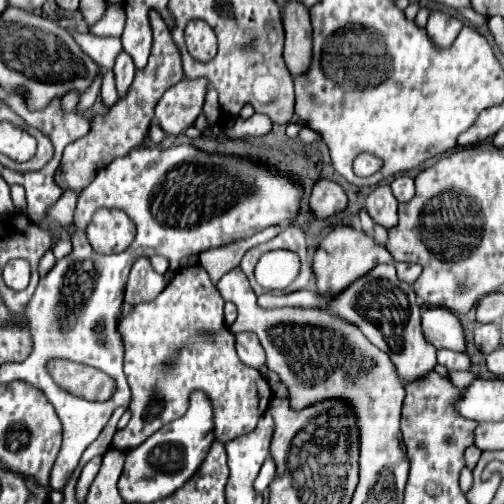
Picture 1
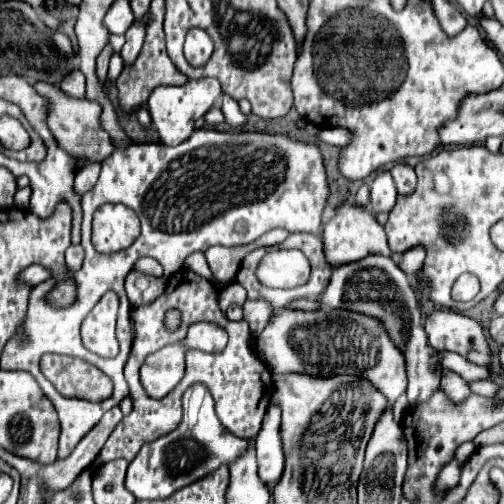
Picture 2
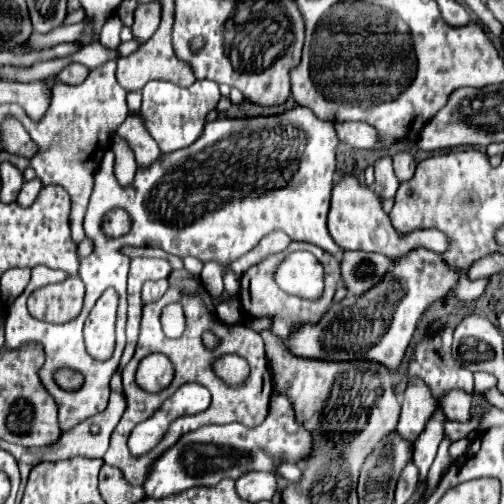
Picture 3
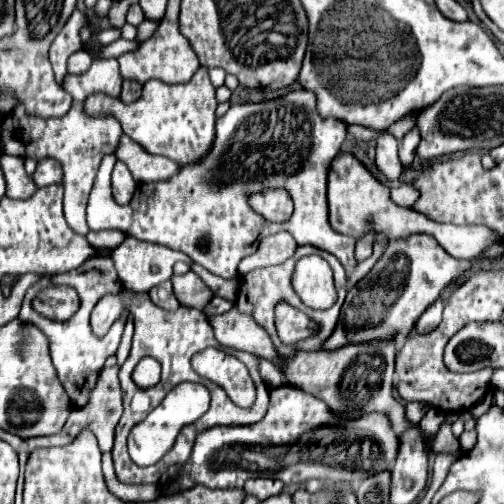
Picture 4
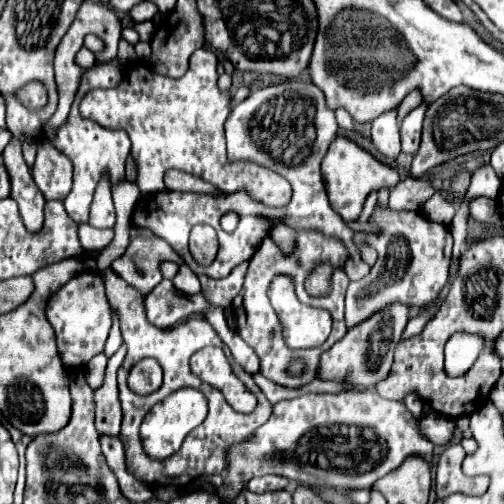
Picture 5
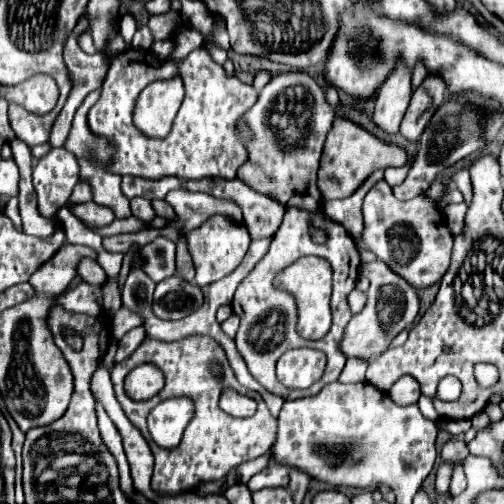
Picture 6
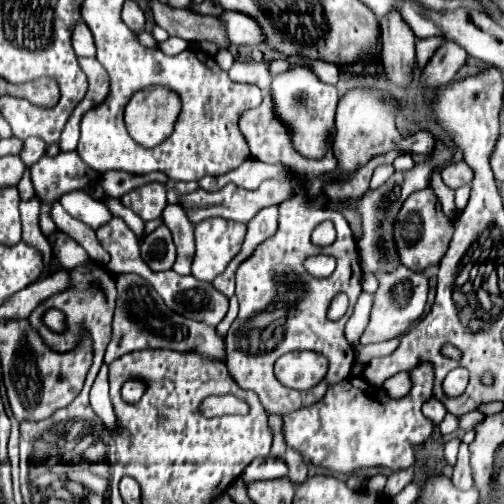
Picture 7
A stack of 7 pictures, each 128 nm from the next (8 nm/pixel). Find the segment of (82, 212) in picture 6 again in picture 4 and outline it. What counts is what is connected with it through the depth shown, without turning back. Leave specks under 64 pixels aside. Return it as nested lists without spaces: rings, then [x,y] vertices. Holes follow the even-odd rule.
[[[294,90],[278,100],[260,102],[260,104],[238,104],[230,106],[230,110],[216,120],[216,140],[208,150],[208,156],[200,160],[200,164],[180,166],[180,172],[162,182],[146,182],[146,206],[120,206],[112,198],[110,174],[116,162],[116,156],[104,156],[100,170],[94,181],[94,188],[88,200],[88,226],[90,230],[120,230],[128,236],[138,234],[140,240],[168,246],[172,250],[180,250],[192,258],[192,262],[202,264],[212,274],[222,276],[226,280],[238,276],[238,264],[244,256],[250,256],[258,250],[258,240],[276,232],[290,232],[296,244],[310,244],[320,250],[334,254],[346,270],[356,268],[354,260],[354,244],[356,240],[350,236],[342,236],[332,230],[328,224],[328,202],[326,202],[326,184],[328,170],[332,160],[338,156],[342,142],[346,140],[346,124],[334,118],[320,118],[316,112],[316,96],[306,90]],[[264,188],[284,188],[290,192],[294,202],[294,214],[290,220],[276,224],[264,220],[264,216],[256,214],[248,206],[248,196],[252,192],[260,192]]]

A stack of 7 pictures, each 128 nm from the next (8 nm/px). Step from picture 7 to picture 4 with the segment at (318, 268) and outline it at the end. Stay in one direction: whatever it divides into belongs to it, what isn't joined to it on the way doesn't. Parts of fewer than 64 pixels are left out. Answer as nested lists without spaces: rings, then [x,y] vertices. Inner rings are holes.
[[[280,304],[276,308],[276,328],[278,336],[284,344],[292,344],[298,340],[304,340],[316,332],[316,324],[310,322],[300,310],[290,308],[286,304]]]

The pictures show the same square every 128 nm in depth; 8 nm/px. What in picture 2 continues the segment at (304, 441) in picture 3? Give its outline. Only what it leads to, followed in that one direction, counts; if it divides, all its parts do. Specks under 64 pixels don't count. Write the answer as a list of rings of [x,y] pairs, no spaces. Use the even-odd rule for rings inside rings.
[[[194,384],[184,392],[184,416],[178,428],[148,442],[140,448],[136,458],[130,462],[124,486],[136,496],[136,500],[158,500],[168,498],[176,490],[200,480],[208,472],[216,470],[220,464],[230,464],[248,446],[246,440],[232,436],[216,418],[212,394],[202,384]]]

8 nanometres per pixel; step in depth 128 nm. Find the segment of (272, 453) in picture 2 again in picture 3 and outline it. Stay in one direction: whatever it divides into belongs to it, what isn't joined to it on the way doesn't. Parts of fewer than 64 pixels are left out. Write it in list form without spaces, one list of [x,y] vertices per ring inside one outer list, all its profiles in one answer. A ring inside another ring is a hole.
[[[282,462],[280,466],[276,466],[274,474],[284,478],[284,480],[288,480],[288,482],[298,482],[300,480],[300,466],[298,464],[284,464]]]

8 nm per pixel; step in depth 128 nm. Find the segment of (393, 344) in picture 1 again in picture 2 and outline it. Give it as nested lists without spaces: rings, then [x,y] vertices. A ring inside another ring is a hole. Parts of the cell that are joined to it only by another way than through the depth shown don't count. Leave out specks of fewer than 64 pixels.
[[[366,256],[360,262],[340,266],[332,270],[330,284],[320,296],[322,308],[344,308],[360,314],[368,314],[374,320],[384,324],[390,340],[404,352],[406,374],[408,374],[408,402],[424,402],[440,386],[442,366],[438,362],[438,352],[432,350],[426,342],[426,332],[422,328],[422,316],[418,306],[418,296],[410,278],[386,256]],[[246,300],[244,302],[244,320],[248,322],[254,338],[257,338],[268,324],[272,310],[274,308],[268,304],[268,300]]]

